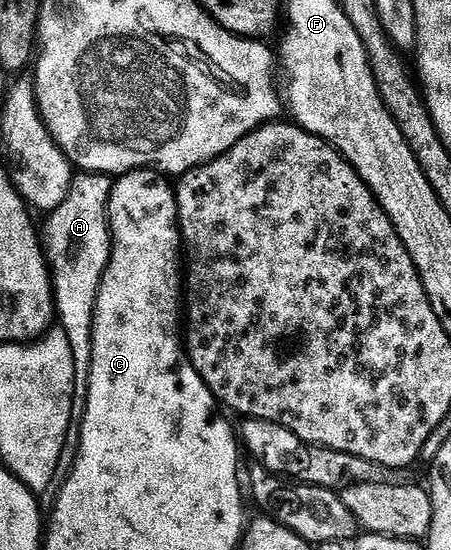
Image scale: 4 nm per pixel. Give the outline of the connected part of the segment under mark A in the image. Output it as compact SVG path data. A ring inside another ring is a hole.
M77 173L71 181L66 200L58 208L48 212L45 228L39 231L41 246L53 285L55 319L71 341L71 353L75 357L75 397L71 401L71 425L67 425L67 437L63 441L63 453L59 453L59 465L55 465L55 477L51 485L40 492L42 512L52 513L61 496L63 485L71 477L81 444L81 426L87 405L91 357L93 356L93 318L97 313L97 298L109 258L113 255L113 233L109 230L109 194L115 179L100 173Z

